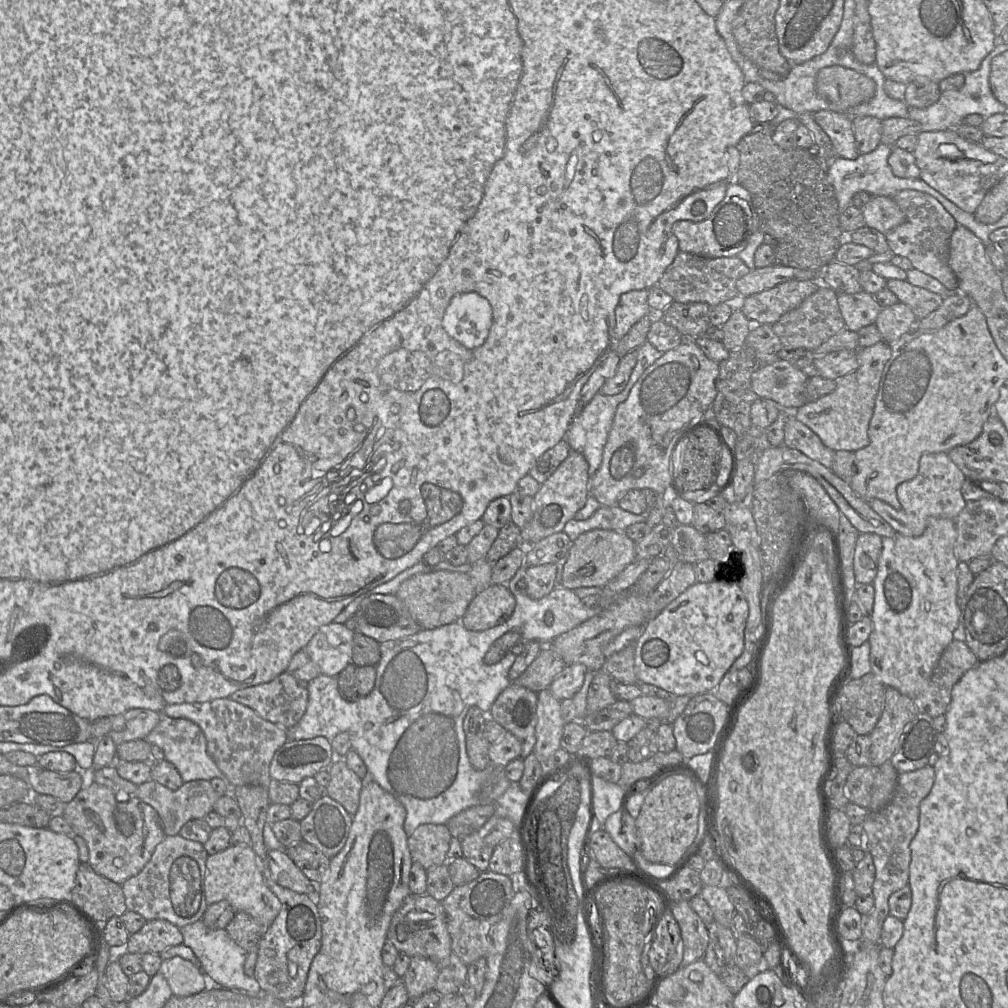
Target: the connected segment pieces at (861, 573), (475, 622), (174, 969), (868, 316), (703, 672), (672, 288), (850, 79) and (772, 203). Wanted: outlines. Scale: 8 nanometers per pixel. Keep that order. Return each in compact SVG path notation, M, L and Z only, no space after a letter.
M860 533L854 553L854 575L858 585L872 584L882 551L882 538L875 533Z
M492 584L479 591L471 601L461 623L471 631L484 631L507 621L516 599L507 584Z
M181 957L162 960L159 973L167 980L172 994L177 997L188 997L208 988L208 977L200 966Z
M865 291L856 294L837 293L837 300L845 328L853 332L875 324L882 309L873 295Z
M723 571L719 572L723 576L717 576L711 582L696 582L644 625L642 635L635 644L634 672L639 682L655 685L678 696L714 693L744 650L744 632L749 612L740 585Z
M679 251L674 261L667 267L657 286L679 303L706 303L711 307L720 303L738 302L739 292L736 282L750 272L738 257L706 258Z
M835 65L818 72L815 89L821 98L845 112L869 101L875 94L875 83L857 71Z
M755 124L753 130L742 137L737 143L737 150L739 152L740 159L735 182L743 186L751 195L753 206L760 218L760 231L764 234L765 243L769 244L774 252L774 264L780 264L795 269L816 271L820 274L827 264L834 261L838 247L842 243L846 243L844 239L844 231L842 230L839 222L838 200L836 198L834 188L829 181L830 162L826 156L813 155L810 153L809 149L802 149L797 146L791 149L781 148L772 139L773 130L774 128L771 128L769 124Z

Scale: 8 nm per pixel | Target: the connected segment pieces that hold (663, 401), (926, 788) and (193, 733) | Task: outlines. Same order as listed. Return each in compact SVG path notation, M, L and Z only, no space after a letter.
M684 339L679 346L666 351L646 368L632 387L628 398L616 409L604 447L602 463L590 478L589 495L594 496L602 506L614 506L629 490L652 489L657 493L657 498L654 506L647 511L646 524L653 528L661 523L668 499L671 496L670 475L673 469L674 450L685 432L694 424L704 420L705 412L711 408L716 397L718 374L719 363L709 359L694 339Z
M927 765L921 769L900 773L894 796L890 803L877 812L869 812L861 824L866 833L865 851L872 857L875 866L873 883L874 907L867 915L862 915L861 928L863 944L880 943L882 926L889 913L889 897L909 883L911 862L910 843L919 828L920 803L930 793L935 781L934 767Z
M161 714L157 726L144 738L150 745L156 745L164 752L164 759L172 763L178 770L183 783L194 780L207 780L220 778L226 783L226 795L235 798L235 787L230 784L227 777L220 771L207 752L206 738L200 727L191 720L184 718L171 718Z

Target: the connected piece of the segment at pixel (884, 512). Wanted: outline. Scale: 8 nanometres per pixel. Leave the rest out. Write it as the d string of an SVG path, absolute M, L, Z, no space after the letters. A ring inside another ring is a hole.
M924 453L919 460L917 475L897 486L896 492L902 506L901 510L896 510L886 502L875 498L868 503L897 533L917 537L925 531L930 517L956 519L966 505L961 492L965 479L964 473L948 453Z

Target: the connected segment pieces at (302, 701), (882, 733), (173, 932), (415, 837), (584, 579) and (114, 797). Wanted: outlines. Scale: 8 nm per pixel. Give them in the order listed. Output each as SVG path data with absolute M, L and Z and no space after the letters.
M284 672L267 683L238 690L229 698L250 707L263 719L277 724L286 730L296 725L306 711L308 702L307 682L298 680Z
M892 687L886 688L885 705L870 733L871 765L880 767L894 755L904 727L919 713L911 697Z
M150 920L136 933L130 934L125 948L133 954L160 954L168 947L183 944L180 929L167 920Z
M421 824L411 835L408 836L408 849L413 862L419 863L425 870L432 866L447 863L447 852L449 850L452 835L446 824Z
M604 529L585 532L572 542L563 567L562 585L571 590L580 587L604 587L635 559L635 542L625 532Z
M87 782L66 804L62 814L74 834L82 837L89 851L89 865L99 875L123 885L142 871L156 846L165 837L153 807L136 797L124 797L95 782Z

